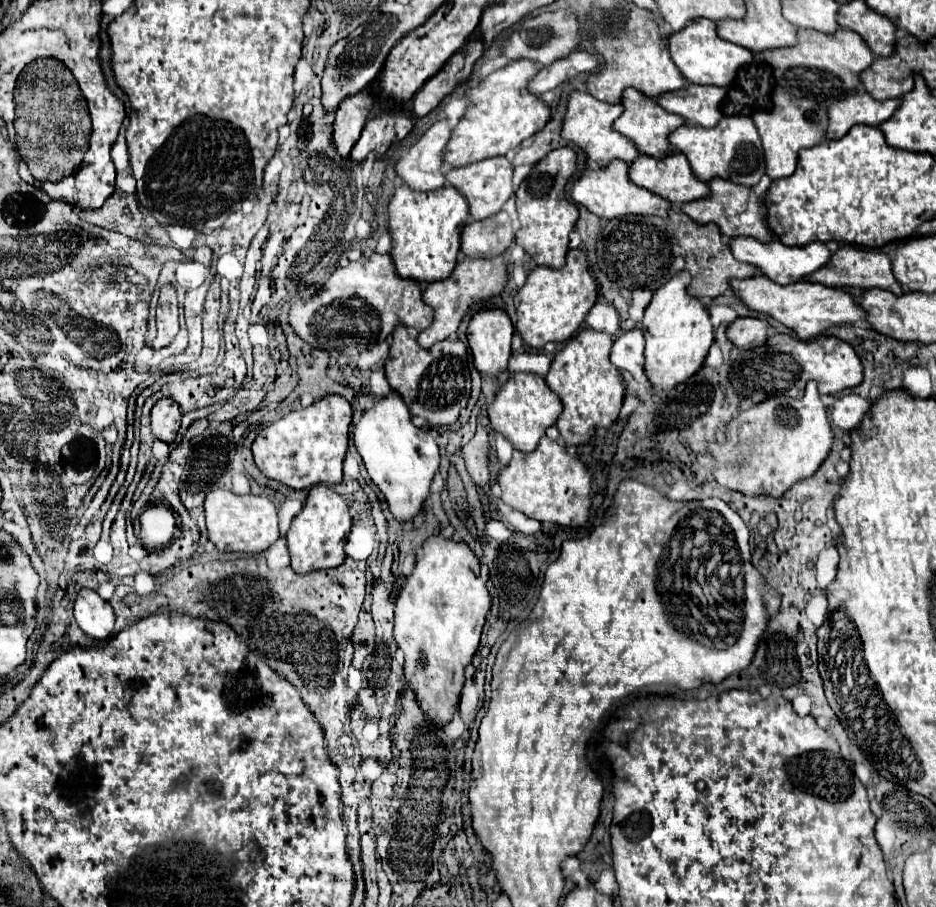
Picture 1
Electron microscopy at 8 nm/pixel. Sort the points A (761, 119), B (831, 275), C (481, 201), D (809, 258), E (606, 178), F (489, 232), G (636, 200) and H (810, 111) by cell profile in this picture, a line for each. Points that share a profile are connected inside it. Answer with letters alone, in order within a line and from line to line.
A H
B
C
D
E G
F

